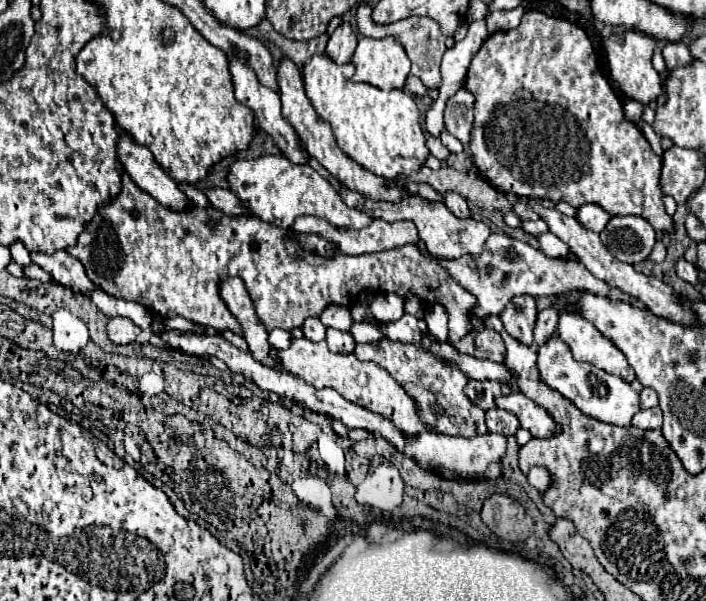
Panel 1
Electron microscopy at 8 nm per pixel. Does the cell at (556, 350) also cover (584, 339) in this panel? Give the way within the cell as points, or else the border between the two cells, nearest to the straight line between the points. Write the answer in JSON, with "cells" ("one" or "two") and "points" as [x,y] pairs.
{"cells":"two","points":[[555,334],[570,348],[571,354],[576,361],[595,364],[602,371],[617,375],[626,383],[631,384]]}

